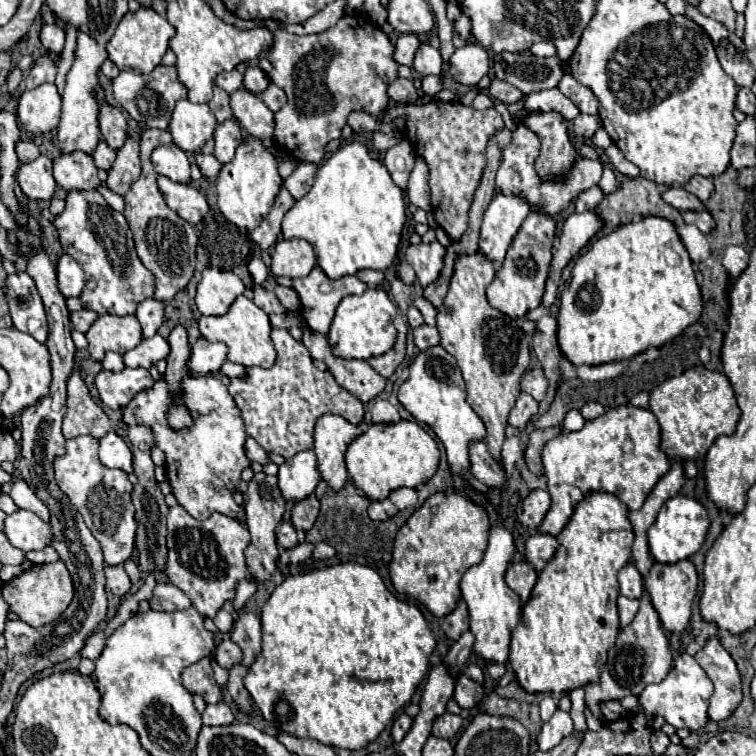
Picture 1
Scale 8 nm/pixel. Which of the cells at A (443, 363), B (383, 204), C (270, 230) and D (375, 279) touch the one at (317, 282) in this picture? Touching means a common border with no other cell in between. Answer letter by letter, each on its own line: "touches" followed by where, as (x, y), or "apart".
A: apart
B: touches (332, 278)
C: apart
D: touches (361, 281)

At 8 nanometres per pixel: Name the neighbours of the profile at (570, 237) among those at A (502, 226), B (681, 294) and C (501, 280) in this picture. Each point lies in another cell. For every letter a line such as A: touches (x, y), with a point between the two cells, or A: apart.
A: apart
B: touches (584, 248)
C: touches (548, 270)

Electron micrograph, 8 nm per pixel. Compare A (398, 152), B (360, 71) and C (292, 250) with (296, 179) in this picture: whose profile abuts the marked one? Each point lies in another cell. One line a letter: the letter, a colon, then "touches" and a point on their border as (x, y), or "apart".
A: apart
B: touches (309, 161)
C: apart

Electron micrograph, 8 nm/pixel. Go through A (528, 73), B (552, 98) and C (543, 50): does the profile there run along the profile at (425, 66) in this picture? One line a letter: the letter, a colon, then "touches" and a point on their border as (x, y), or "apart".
A: apart
B: apart
C: apart

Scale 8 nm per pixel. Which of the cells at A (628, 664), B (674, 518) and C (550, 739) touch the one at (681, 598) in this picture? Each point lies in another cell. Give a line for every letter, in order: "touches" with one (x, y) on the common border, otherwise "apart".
A: touches (655, 610)
B: touches (672, 562)
C: apart

